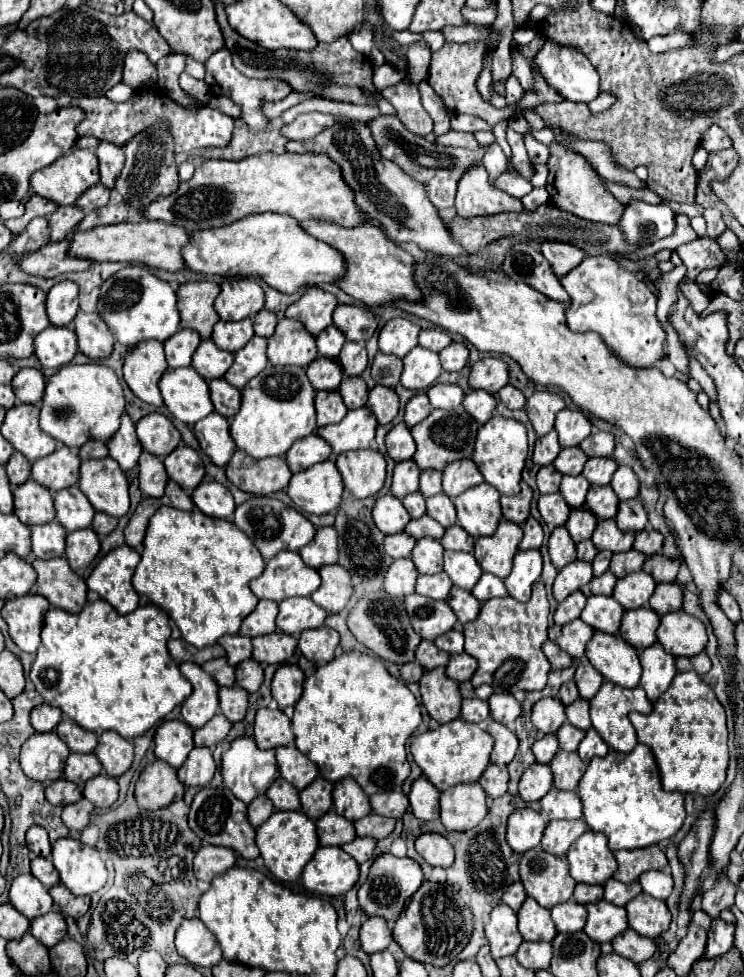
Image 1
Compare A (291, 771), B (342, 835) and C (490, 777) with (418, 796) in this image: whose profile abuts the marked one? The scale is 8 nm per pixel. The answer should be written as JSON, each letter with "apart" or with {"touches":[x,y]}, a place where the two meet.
{"A":"apart","B":"apart","C":"apart"}

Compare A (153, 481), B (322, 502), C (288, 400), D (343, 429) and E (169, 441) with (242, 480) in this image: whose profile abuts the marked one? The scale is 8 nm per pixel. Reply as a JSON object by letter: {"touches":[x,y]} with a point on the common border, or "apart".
{"A":"apart","B":{"touches":[288,482]},"C":{"touches":[255,457]},"D":"apart","E":"apart"}

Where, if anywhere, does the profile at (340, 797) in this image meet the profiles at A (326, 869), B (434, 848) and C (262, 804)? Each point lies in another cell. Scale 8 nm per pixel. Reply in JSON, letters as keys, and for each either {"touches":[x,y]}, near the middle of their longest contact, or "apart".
{"A":"apart","B":"apart","C":"apart"}

